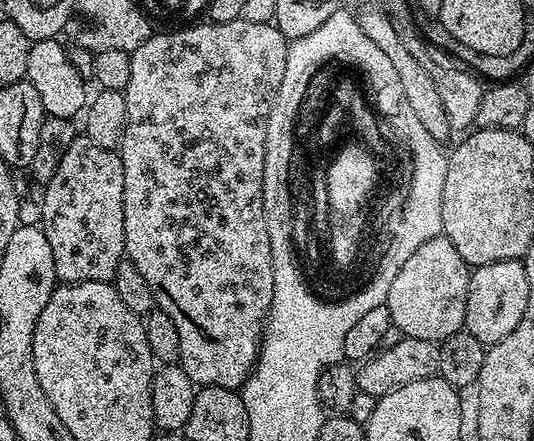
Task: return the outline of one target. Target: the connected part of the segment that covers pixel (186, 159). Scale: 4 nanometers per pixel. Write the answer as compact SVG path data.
M233 19L227 23L203 21L199 27L182 27L179 31L151 34L135 51L130 52L132 77L128 77L125 97L128 101L128 121L124 129L120 154L124 165L124 241L125 258L148 281L156 307L172 317L180 335L178 363L199 388L223 387L229 391L241 388L258 362L258 348L274 296L272 277L272 245L268 245L268 225L264 225L264 137L268 113L284 78L284 61L288 41L273 23L257 23Z

